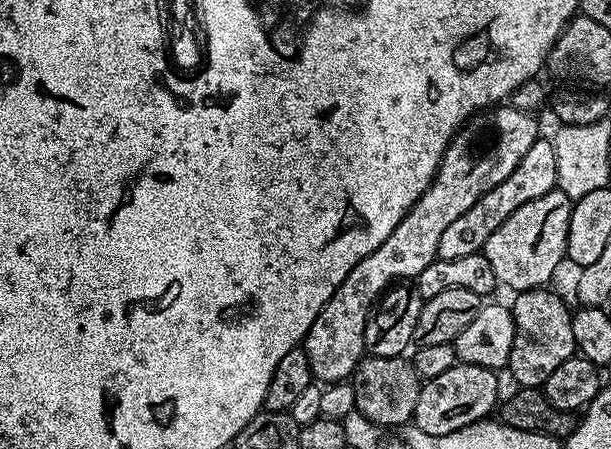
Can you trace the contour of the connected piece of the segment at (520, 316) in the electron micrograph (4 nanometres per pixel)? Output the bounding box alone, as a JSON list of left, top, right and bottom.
[509,289,576,388]

